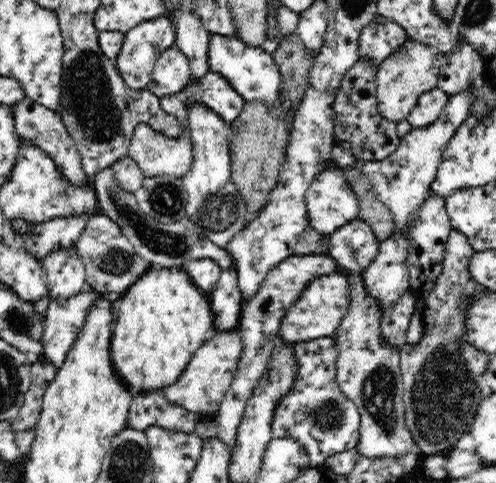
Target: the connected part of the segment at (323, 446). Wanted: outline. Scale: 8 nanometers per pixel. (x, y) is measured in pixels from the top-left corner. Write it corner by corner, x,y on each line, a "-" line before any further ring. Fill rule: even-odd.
333,337
294,342
292,349
299,368
292,390
280,398
274,410
272,438
293,438
308,453
312,466
318,466
332,455
356,449
360,442
360,413
338,385
337,346

